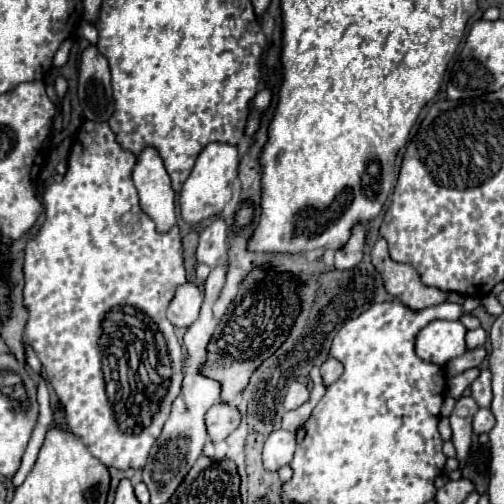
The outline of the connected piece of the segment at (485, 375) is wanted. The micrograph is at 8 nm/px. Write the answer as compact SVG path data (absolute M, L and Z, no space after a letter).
M482 370L482 374L472 382L470 390L472 390L472 398L476 400L476 404L480 408L488 408L490 402L492 402L492 374L490 370Z

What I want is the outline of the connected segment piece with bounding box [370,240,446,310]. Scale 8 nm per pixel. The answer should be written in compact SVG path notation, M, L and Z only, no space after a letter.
M378 240L374 244L370 258L374 262L374 268L382 274L386 292L396 296L410 310L422 310L428 306L442 304L446 300L446 292L424 286L410 264L392 262L388 254L388 244L384 240Z

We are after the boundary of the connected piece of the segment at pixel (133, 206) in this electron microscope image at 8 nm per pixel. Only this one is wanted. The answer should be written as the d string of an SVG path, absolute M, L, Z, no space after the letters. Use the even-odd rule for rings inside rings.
M84 120L62 182L54 182L44 192L46 220L28 240L24 256L24 302L28 310L24 340L32 346L62 400L70 430L84 440L100 462L120 470L146 466L150 448L182 388L184 374L182 344L166 318L174 290L186 282L182 242L178 226L160 234L140 210L132 182L134 164L136 156L118 146L108 122ZM162 340L164 350L158 348Z

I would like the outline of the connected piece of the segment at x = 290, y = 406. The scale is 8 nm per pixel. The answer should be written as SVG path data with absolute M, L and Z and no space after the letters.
M292 382L292 384L288 386L286 398L284 398L284 408L286 408L286 410L294 410L294 408L302 406L302 404L308 400L308 396L310 396L310 392L308 392L306 386L302 386L302 384L298 384L298 382Z

